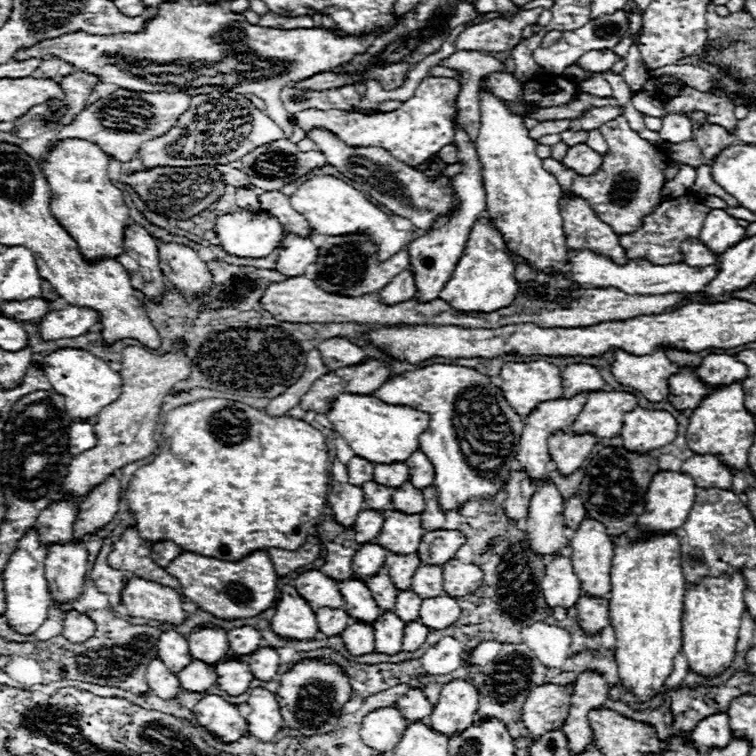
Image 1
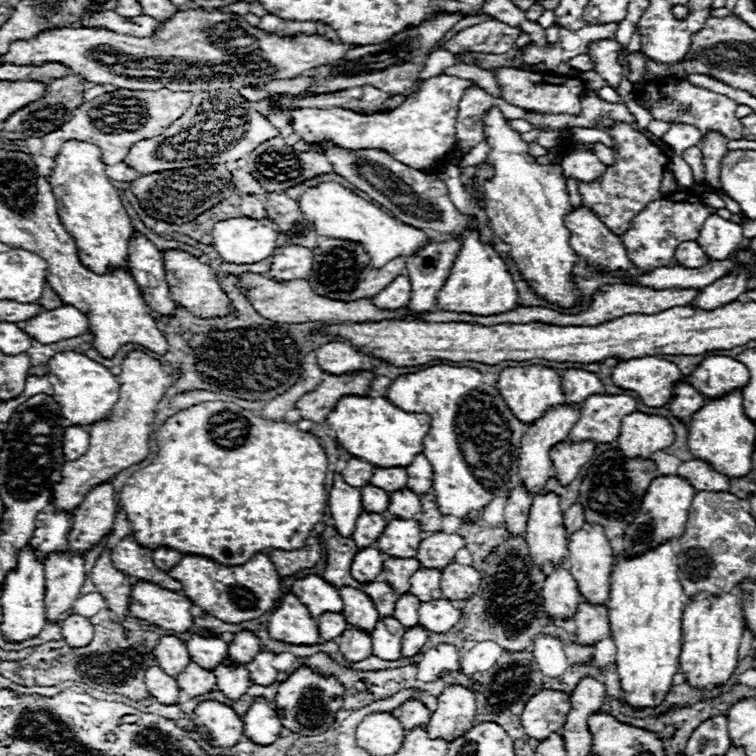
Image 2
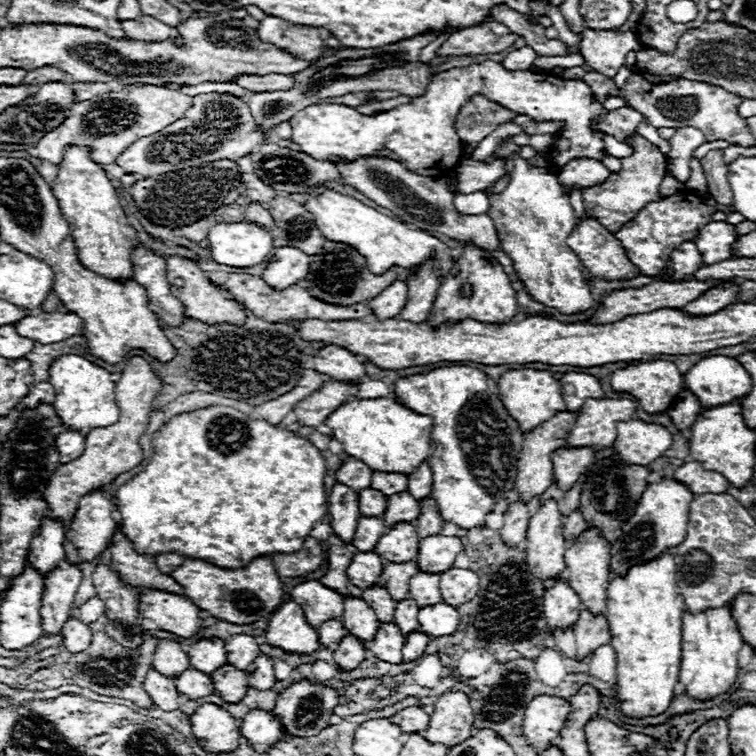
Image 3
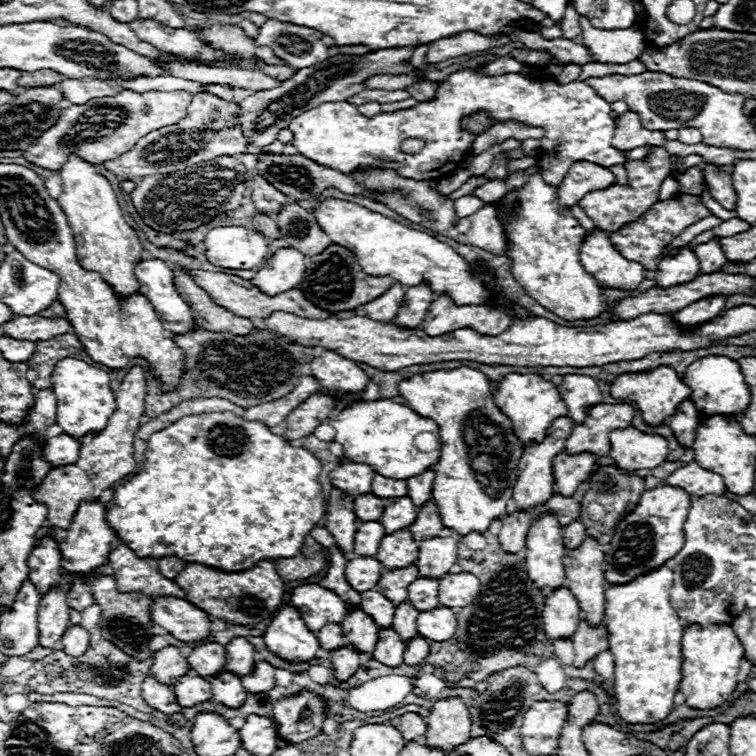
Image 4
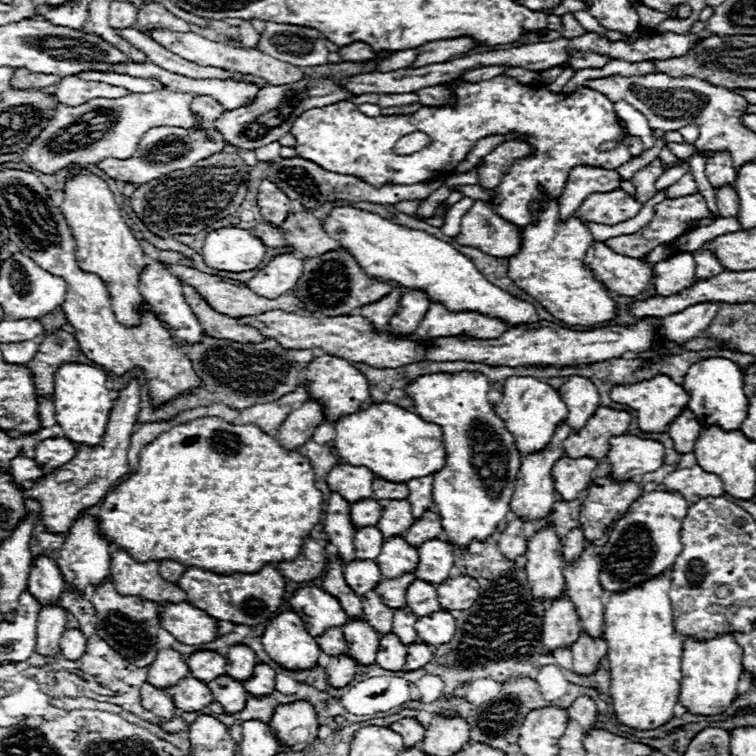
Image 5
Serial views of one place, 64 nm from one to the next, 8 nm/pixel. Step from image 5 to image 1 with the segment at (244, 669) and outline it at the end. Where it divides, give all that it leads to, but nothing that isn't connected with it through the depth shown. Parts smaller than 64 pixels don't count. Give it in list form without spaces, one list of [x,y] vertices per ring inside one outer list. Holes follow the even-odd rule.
[[[242,626],[242,628],[234,628],[228,632],[228,642],[230,642],[230,656],[242,658],[260,648],[262,636],[258,634],[256,628]]]

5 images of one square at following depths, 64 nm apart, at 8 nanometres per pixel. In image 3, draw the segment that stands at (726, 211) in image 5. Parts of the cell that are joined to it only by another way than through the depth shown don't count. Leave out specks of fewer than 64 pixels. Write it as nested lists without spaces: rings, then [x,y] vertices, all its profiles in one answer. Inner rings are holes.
[[[718,150],[708,152],[702,160],[702,168],[706,174],[706,182],[708,182],[708,194],[716,202],[720,202],[724,206],[732,206],[734,194],[728,184],[728,166],[724,164],[722,154]]]

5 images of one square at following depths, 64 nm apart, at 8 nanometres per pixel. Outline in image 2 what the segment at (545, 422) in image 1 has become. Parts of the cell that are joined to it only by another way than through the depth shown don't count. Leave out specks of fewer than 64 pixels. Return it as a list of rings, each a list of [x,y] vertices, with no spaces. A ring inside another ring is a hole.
[[[562,404],[562,408],[550,408],[550,412],[546,412],[546,416],[542,416],[542,420],[534,422],[526,430],[526,436],[522,436],[520,454],[518,454],[518,478],[528,492],[542,490],[546,486],[546,482],[552,478],[550,476],[552,460],[550,460],[548,452],[554,444],[568,440],[568,432],[578,420],[578,412],[580,412],[580,406],[570,406],[570,404]]]

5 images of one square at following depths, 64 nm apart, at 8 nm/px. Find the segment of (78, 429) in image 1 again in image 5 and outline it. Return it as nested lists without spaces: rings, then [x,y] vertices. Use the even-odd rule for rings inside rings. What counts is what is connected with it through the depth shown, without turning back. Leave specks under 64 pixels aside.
[[[48,438],[40,442],[34,450],[34,462],[42,466],[42,474],[50,474],[52,470],[68,464],[76,454],[76,446],[66,438]]]

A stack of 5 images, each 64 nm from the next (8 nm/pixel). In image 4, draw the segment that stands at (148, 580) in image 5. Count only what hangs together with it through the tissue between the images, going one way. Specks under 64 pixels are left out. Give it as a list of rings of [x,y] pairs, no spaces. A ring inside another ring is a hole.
[[[126,544],[110,552],[112,576],[120,592],[142,592],[148,598],[174,596],[184,598],[184,590],[158,572],[158,562],[152,558],[138,558]]]

